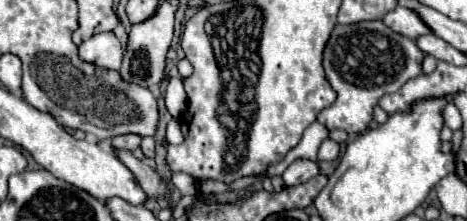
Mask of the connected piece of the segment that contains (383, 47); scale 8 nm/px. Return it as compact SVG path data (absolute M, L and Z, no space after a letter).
M381 20L337 24L323 52L325 78L337 92L337 100L329 108L323 108L317 120L329 130L339 128L347 134L361 134L367 130L379 98L399 90L409 78L421 74L423 56L411 38L393 32Z

